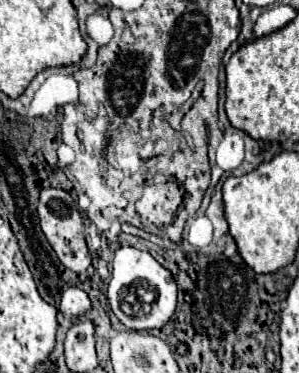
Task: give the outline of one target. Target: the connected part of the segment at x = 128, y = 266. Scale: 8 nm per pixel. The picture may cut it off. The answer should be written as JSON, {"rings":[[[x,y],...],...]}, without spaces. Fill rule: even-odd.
{"rings":[[[125,246],[115,252],[107,300],[113,314],[131,330],[149,330],[165,326],[177,306],[177,286],[167,268],[163,268],[149,252]]]}

